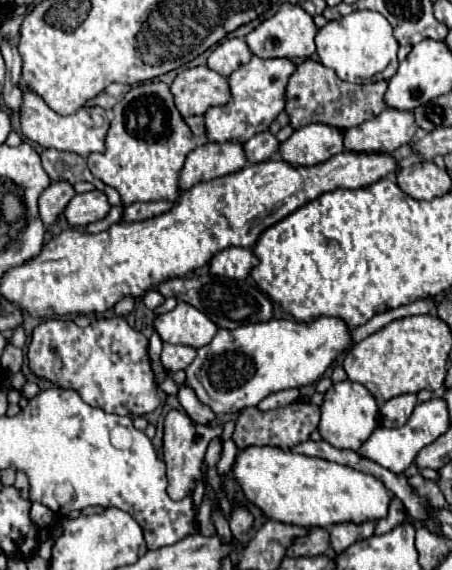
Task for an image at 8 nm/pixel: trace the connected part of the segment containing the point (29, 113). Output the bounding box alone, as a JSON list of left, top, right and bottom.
[20,93,110,157]

